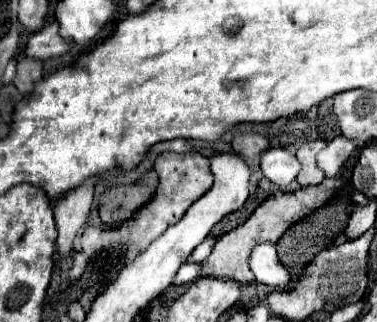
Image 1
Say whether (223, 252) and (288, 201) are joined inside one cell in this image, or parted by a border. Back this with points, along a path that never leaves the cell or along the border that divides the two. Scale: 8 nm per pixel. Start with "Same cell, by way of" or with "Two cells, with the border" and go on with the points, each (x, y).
Same cell, by way of (253, 225)

